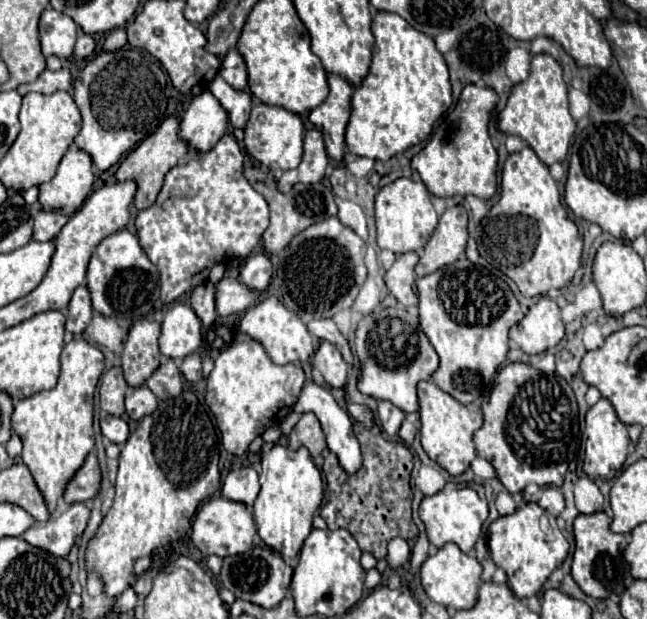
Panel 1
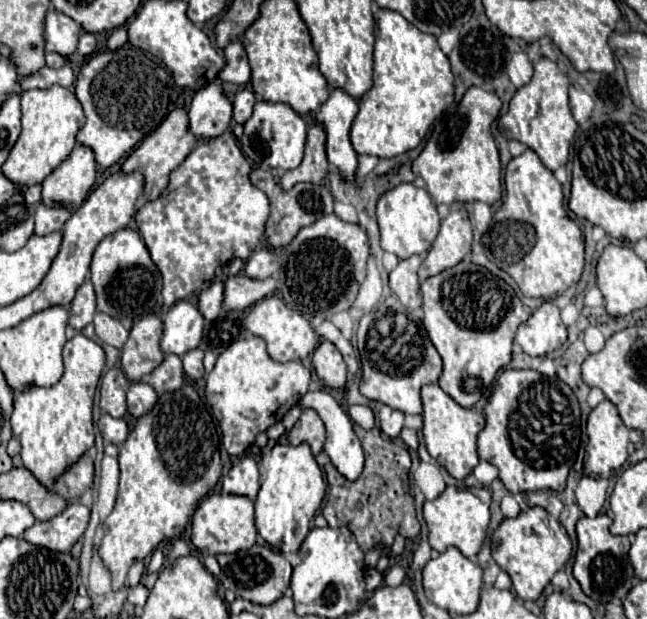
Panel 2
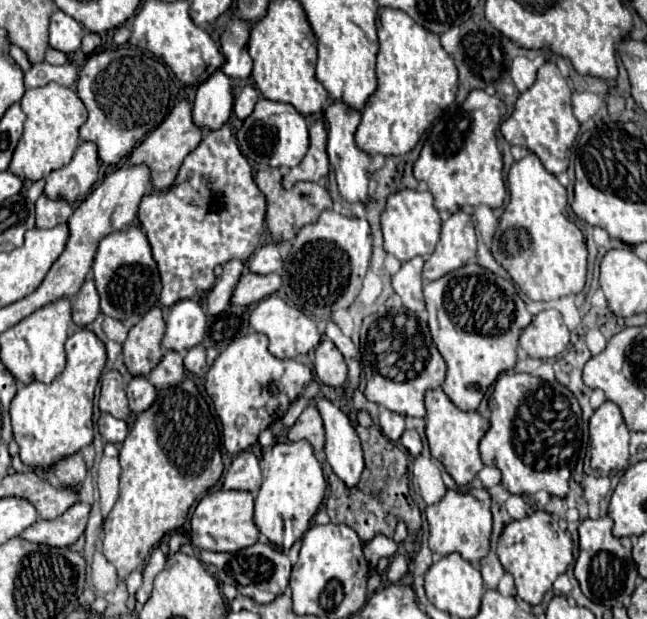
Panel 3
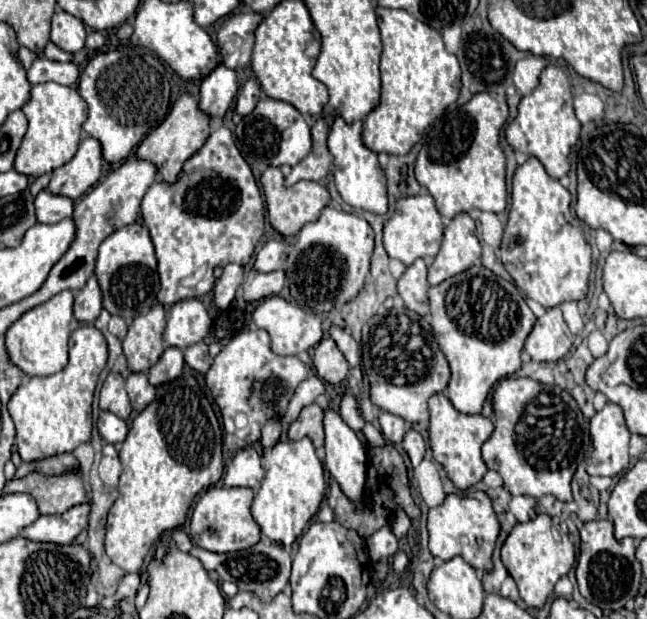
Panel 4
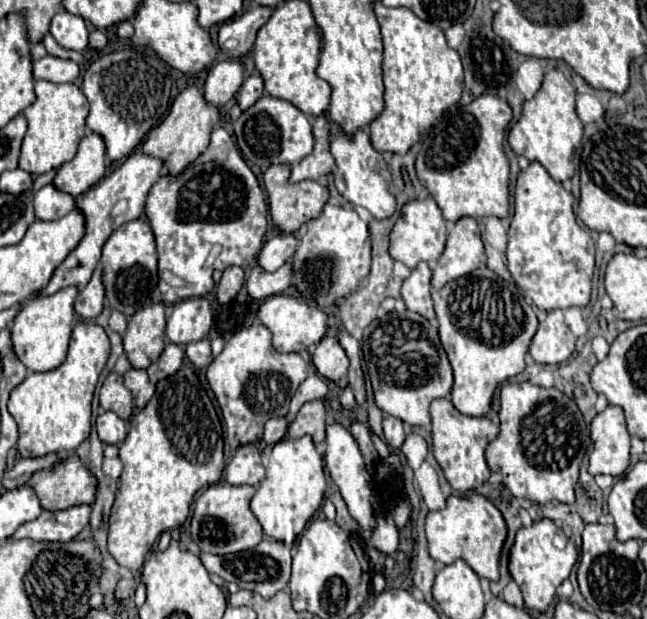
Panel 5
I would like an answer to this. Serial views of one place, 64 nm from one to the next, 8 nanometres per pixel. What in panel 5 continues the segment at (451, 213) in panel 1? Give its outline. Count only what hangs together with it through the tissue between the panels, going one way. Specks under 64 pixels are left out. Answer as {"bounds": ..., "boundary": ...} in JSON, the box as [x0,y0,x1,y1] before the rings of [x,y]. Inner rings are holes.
{"bounds":[432,216,486,288],"boundary":[[[464,216],[448,232],[446,248],[432,270],[432,286],[442,288],[446,282],[466,276],[484,260],[486,256],[478,224],[474,218]]]}

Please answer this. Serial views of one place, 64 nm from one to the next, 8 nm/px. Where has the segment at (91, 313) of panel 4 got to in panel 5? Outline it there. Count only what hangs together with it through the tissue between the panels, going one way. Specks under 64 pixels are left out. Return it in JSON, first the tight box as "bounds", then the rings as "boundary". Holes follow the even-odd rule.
{"bounds":[74,268,104,320],"boundary":[[[96,268],[96,272],[92,274],[92,280],[86,284],[86,288],[78,292],[78,298],[74,302],[76,314],[84,320],[94,320],[104,308],[104,286],[100,280],[100,274],[102,274],[100,268]]]}

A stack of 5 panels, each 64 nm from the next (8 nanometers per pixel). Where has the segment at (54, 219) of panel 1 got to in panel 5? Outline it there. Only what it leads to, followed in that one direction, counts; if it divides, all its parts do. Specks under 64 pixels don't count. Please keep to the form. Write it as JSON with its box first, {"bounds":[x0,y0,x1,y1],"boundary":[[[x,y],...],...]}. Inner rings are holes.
{"bounds":[34,184,74,222],"boundary":[[[48,184],[46,188],[34,194],[34,210],[36,210],[36,218],[40,220],[46,222],[60,220],[68,212],[72,212],[72,208],[74,208],[74,198],[70,194],[56,190],[52,184]]]}

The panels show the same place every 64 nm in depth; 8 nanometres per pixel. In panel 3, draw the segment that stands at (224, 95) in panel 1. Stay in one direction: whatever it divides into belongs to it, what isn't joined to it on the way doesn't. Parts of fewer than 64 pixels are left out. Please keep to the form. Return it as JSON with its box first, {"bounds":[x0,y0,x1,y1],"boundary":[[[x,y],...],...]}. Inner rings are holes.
{"bounds":[234,84,258,120],"boundary":[[[250,84],[244,86],[240,90],[240,94],[234,98],[234,114],[236,114],[236,118],[240,118],[240,120],[248,118],[252,114],[252,110],[254,110],[256,100],[258,100],[258,92],[254,90],[254,86],[250,86]]]}

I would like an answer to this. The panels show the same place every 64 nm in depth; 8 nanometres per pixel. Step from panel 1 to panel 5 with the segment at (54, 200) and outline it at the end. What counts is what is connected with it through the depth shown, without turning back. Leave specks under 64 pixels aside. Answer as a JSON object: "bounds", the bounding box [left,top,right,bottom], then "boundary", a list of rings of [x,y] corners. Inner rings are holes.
{"bounds":[54,132,106,196],"boundary":[[[88,132],[78,146],[78,154],[60,166],[54,178],[54,186],[60,188],[60,192],[68,192],[70,196],[80,196],[88,188],[92,188],[102,176],[104,176],[104,158],[106,158],[106,148],[104,140]]]}

